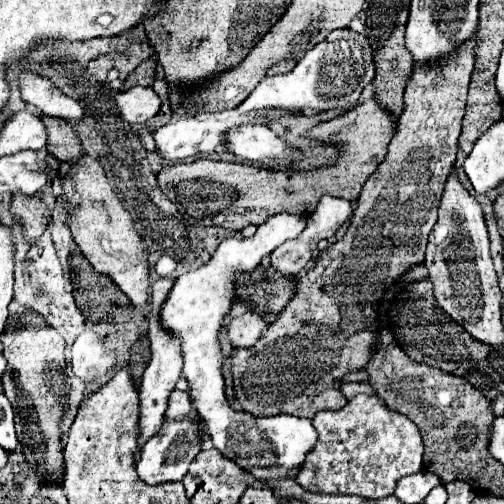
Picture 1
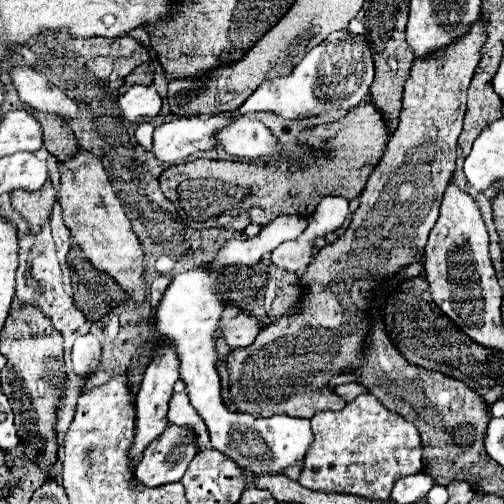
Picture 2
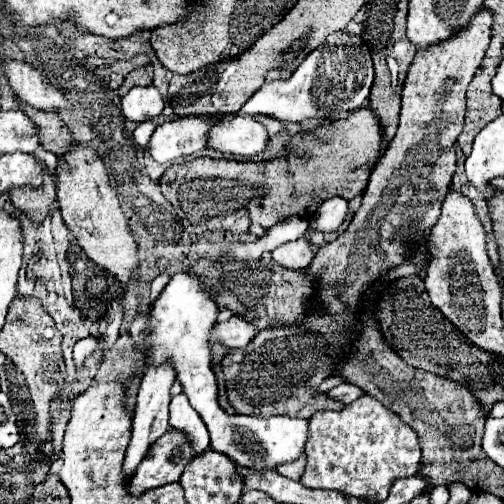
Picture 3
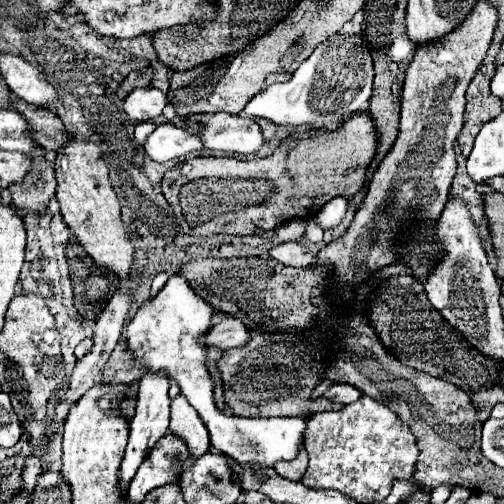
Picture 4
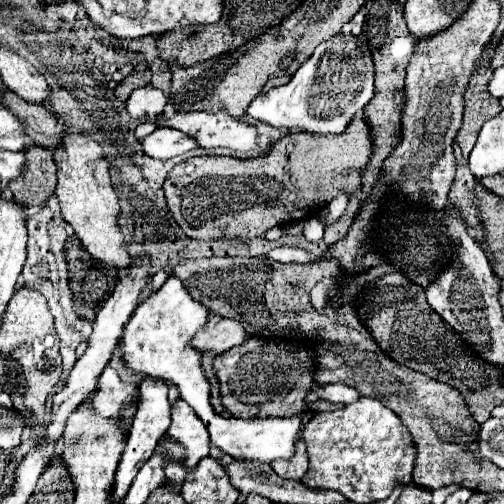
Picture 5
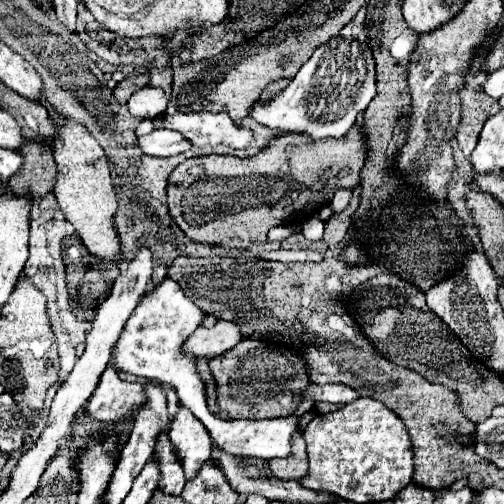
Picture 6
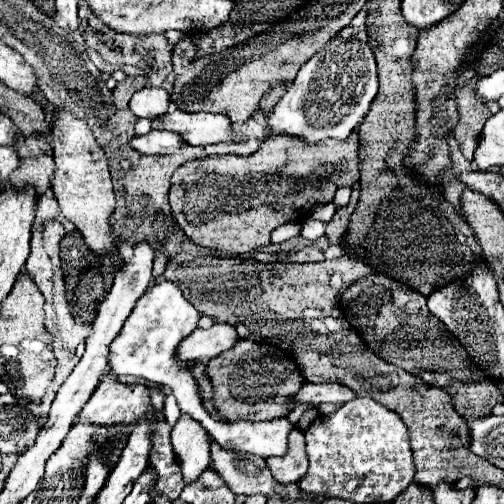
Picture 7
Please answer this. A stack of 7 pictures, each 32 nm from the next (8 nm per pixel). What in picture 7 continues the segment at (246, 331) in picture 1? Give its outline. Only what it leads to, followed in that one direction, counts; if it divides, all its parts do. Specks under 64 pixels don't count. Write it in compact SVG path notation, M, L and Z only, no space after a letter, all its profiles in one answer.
M216 322L208 330L196 328L186 340L182 340L178 348L178 358L208 362L218 354L230 350L238 340L240 336L236 336L236 328L232 328L232 324Z

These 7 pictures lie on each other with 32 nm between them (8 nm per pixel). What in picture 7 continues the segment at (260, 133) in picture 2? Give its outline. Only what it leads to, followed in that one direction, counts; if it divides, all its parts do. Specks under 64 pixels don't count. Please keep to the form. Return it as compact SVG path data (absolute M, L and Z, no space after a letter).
M180 112L164 114L152 120L154 130L172 130L178 132L188 144L192 146L206 146L206 144L218 144L218 142L232 142L232 144L244 144L248 138L244 134L238 134L232 128L232 122L224 114L210 114L210 112Z

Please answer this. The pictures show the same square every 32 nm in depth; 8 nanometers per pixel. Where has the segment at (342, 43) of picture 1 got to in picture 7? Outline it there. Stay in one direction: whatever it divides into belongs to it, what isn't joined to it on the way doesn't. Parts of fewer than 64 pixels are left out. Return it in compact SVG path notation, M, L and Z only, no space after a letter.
M332 38L326 48L316 52L298 72L296 80L290 82L286 94L276 102L276 106L264 114L258 110L254 118L264 122L266 128L300 136L306 142L318 142L326 138L338 138L344 140L354 130L354 122L360 122L362 118L362 106L360 96L354 100L352 94L364 94L368 100L376 96L378 84L376 84L376 62L370 46L366 42L360 42L356 38Z

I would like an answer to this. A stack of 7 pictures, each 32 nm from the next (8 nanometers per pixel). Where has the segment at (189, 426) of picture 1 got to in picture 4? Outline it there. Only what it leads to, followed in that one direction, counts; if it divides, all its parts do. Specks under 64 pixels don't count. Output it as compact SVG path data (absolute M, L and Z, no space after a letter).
M166 434L162 436L158 442L156 442L156 448L152 448L152 452L148 454L148 460L144 460L144 464L140 464L136 476L132 478L132 484L128 488L128 500L132 502L142 502L144 496L158 488L158 486L164 486L164 484L170 484L172 482L172 472L176 472L176 468L182 470L184 462L190 458L190 450L186 446L186 442L176 436L176 434Z

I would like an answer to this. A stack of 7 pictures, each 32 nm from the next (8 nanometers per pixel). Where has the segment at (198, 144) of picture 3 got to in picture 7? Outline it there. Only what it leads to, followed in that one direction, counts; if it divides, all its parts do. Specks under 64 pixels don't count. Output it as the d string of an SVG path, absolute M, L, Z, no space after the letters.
M152 130L146 136L136 136L130 142L132 148L136 148L142 154L176 154L178 150L186 148L188 144L184 144L184 140L180 140L180 136L176 136L176 132L168 132L168 130Z

